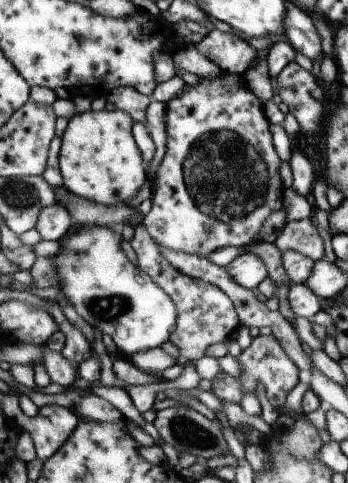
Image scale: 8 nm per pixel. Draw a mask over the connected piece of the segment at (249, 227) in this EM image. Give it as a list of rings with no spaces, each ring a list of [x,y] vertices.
[[[223,73],[223,76],[215,78],[215,80],[203,79],[198,86],[187,85],[185,92],[179,98],[173,98],[167,103],[167,130],[168,143],[167,154],[162,158],[160,167],[158,168],[153,182],[153,195],[151,198],[152,209],[144,216],[144,225],[149,230],[149,234],[164,248],[171,248],[175,252],[184,252],[192,255],[207,257],[217,250],[227,247],[247,248],[251,244],[261,241],[261,226],[265,224],[265,219],[269,218],[273,212],[283,210],[285,187],[281,180],[281,158],[275,150],[275,142],[273,142],[273,134],[269,130],[269,120],[265,116],[259,98],[246,87],[242,77],[235,74]]]

